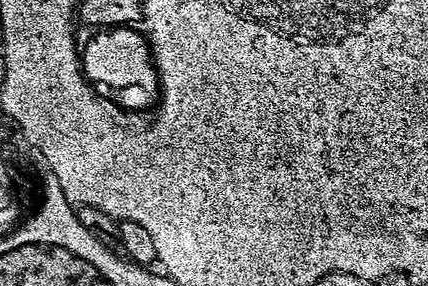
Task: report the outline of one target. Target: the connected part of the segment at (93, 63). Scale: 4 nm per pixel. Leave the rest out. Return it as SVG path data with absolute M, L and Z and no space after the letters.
M117 26L115 28L105 28L95 32L96 34L86 45L83 44L80 58L82 60L82 70L91 84L98 83L114 90L120 91L118 101L121 106L129 110L142 111L151 105L151 107L159 100L160 80L157 75L156 64L153 60L153 52L150 50L149 40L147 36L140 32L137 28L131 26Z

